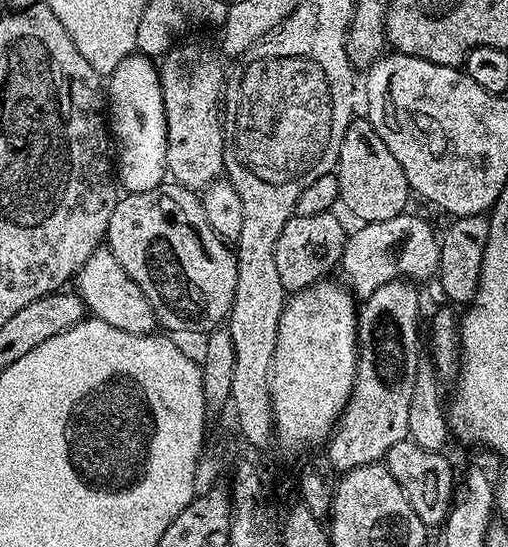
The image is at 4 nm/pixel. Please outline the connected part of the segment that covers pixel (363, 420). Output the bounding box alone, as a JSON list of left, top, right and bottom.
[324,279,420,473]

